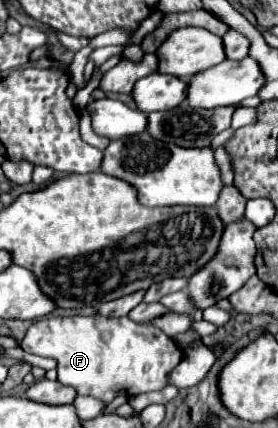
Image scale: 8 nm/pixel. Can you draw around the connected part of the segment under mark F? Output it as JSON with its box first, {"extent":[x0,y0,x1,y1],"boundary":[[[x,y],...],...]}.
{"extent":[20,317,182,403],"boundary":[[[44,317],[30,325],[20,347],[26,353],[56,359],[62,385],[74,387],[78,395],[92,395],[106,403],[122,391],[138,395],[164,389],[172,369],[182,361],[182,349],[166,333],[152,325],[134,323],[128,317]]]}

